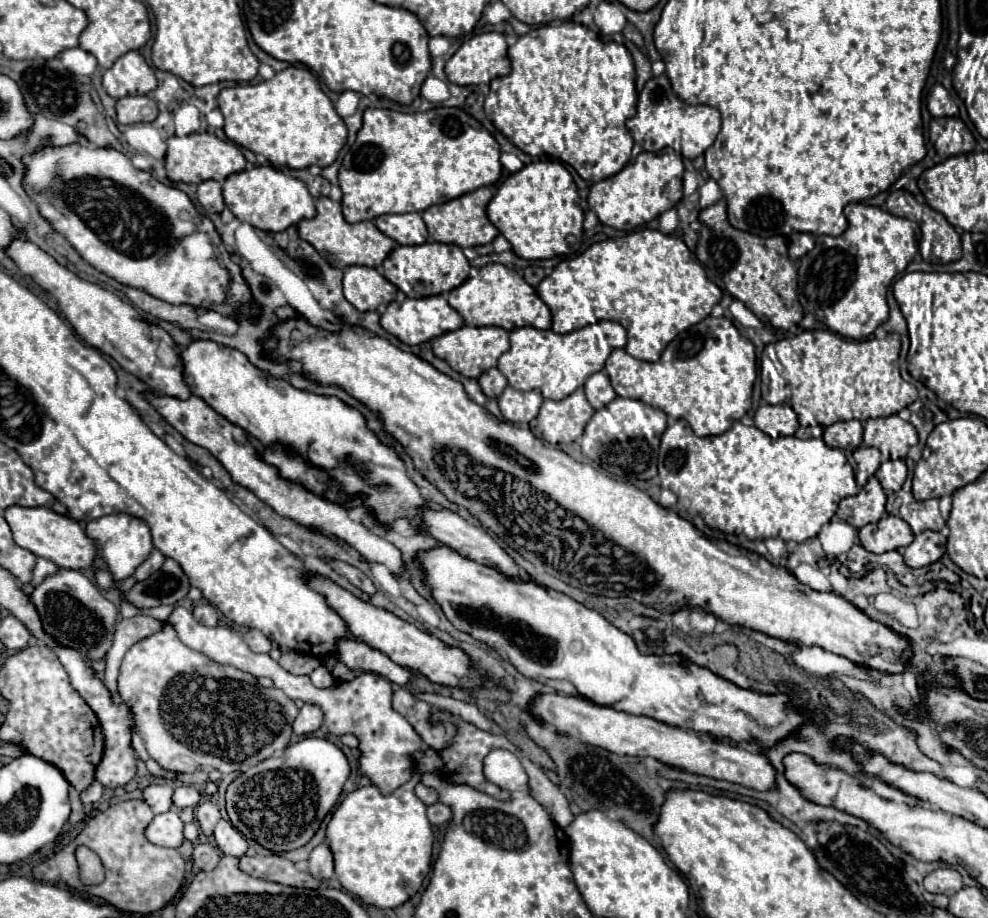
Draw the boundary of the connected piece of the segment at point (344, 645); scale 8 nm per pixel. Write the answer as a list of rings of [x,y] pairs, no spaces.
[[[339,639],[337,653],[339,653],[339,659],[353,671],[377,673],[397,685],[407,685],[411,681],[409,669],[393,663],[387,655],[371,649],[359,639]]]

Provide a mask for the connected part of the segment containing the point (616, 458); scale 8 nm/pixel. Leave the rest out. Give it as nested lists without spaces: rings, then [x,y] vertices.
[[[617,397],[607,407],[595,411],[595,415],[585,427],[581,449],[591,461],[595,461],[603,471],[607,471],[617,479],[647,481],[657,475],[659,441],[665,427],[667,427],[667,417],[659,409],[653,409],[643,401]]]

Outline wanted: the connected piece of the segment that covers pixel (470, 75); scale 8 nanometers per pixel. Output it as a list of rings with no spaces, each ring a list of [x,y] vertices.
[[[481,33],[471,39],[467,39],[455,55],[447,61],[445,73],[451,83],[455,85],[479,85],[479,83],[489,83],[495,77],[503,77],[511,73],[511,61],[507,57],[507,41],[503,33]]]

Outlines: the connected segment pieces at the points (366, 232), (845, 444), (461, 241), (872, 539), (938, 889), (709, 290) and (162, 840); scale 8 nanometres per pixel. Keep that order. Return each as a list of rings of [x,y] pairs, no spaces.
[[[319,197],[315,207],[317,207],[317,215],[313,219],[305,219],[297,225],[299,235],[307,243],[311,243],[321,255],[325,255],[325,259],[337,269],[345,269],[349,265],[379,267],[385,261],[385,257],[393,251],[393,247],[397,245],[391,237],[383,235],[375,227],[373,221],[361,221],[361,223],[353,223],[353,225],[347,223],[343,219],[339,203],[329,197]]]
[[[861,421],[833,423],[823,429],[823,441],[827,447],[835,447],[845,453],[851,453],[863,443],[863,425]]]
[[[481,187],[481,189],[475,189],[473,193],[465,193],[457,199],[451,199],[443,205],[433,205],[429,207],[427,211],[423,211],[423,221],[429,229],[429,237],[433,241],[439,241],[439,243],[453,243],[453,245],[459,245],[459,247],[477,247],[477,245],[487,245],[491,243],[499,231],[493,227],[493,223],[487,219],[487,203],[491,199],[491,191],[489,187]]]
[[[885,515],[881,521],[861,527],[859,539],[867,551],[887,553],[899,547],[907,547],[913,541],[913,531],[903,519]]]
[[[941,867],[923,879],[923,887],[929,893],[943,893],[943,895],[951,897],[953,893],[957,893],[963,887],[963,881],[955,869]]]
[[[641,229],[617,239],[605,239],[591,245],[585,253],[561,261],[555,271],[545,277],[537,287],[539,297],[551,309],[553,331],[571,333],[603,319],[617,321],[627,329],[627,353],[641,361],[659,361],[663,349],[675,339],[677,333],[709,317],[713,305],[721,301],[721,289],[709,281],[703,267],[693,261],[691,251],[679,237],[663,235],[655,229]]]
[[[167,811],[155,815],[155,819],[147,825],[145,837],[153,845],[161,847],[179,847],[183,843],[183,821],[177,813]]]

